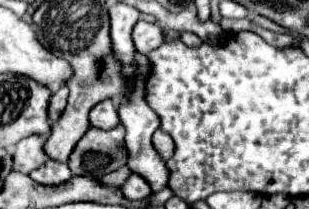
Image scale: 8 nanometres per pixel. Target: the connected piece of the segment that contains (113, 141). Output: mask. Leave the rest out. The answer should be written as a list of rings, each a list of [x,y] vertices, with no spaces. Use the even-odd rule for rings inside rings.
[[[116,126],[112,130],[100,130],[100,128],[90,128],[80,142],[76,144],[72,156],[68,158],[68,166],[74,174],[78,176],[92,176],[92,178],[100,178],[102,174],[108,174],[120,166],[126,164],[126,146],[124,146],[124,126]],[[86,152],[104,152],[110,156],[110,164],[100,170],[100,172],[86,172],[82,168],[82,156]]]

